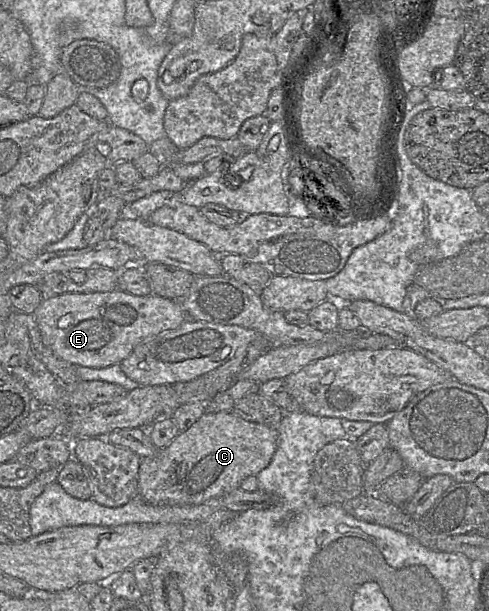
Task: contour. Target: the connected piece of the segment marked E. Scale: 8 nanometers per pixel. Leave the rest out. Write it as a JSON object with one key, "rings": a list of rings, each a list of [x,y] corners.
{"rings":[[[117,288],[110,292],[66,293],[45,297],[34,312],[34,319],[39,327],[43,343],[56,356],[73,365],[107,368],[121,363],[141,342],[161,332],[178,328],[188,317],[179,301],[154,294],[136,296]]]}

